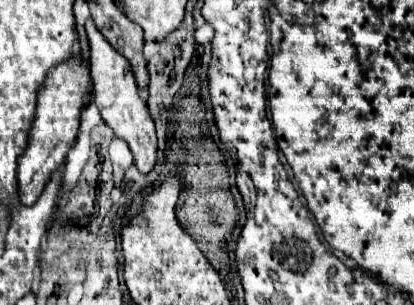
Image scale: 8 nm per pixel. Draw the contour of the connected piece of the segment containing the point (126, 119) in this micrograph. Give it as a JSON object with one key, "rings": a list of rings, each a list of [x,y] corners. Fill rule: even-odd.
{"rings":[[[91,18],[85,22],[85,30],[87,30],[87,36],[89,36],[89,46],[91,46],[89,70],[91,70],[93,90],[95,90],[93,100],[99,106],[101,118],[111,126],[115,136],[119,136],[121,140],[125,140],[129,144],[129,148],[135,156],[135,166],[139,168],[139,172],[147,174],[155,164],[157,138],[155,138],[155,126],[153,126],[153,120],[149,116],[149,110],[139,96],[139,88],[137,88],[135,76],[133,76],[133,68],[127,62],[127,58],[123,58],[117,50],[111,48],[111,44],[95,28]]]}

